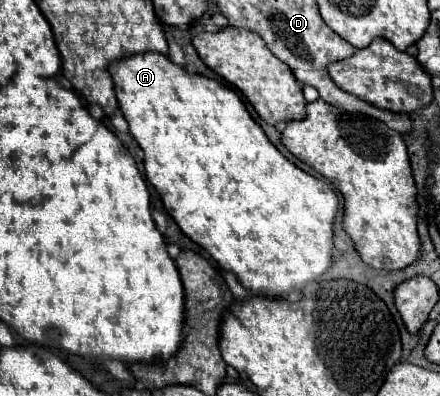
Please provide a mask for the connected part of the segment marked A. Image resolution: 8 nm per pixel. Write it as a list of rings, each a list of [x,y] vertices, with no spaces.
[[[147,51],[147,53],[137,53],[137,55],[123,57],[123,59],[115,59],[109,65],[109,73],[111,73],[113,85],[115,85],[119,109],[123,113],[125,121],[131,125],[131,135],[135,137],[139,147],[145,151],[143,163],[145,163],[145,175],[147,175],[149,183],[159,191],[167,213],[175,219],[175,223],[181,227],[181,231],[187,237],[191,237],[195,243],[199,243],[219,263],[221,269],[233,271],[237,275],[237,279],[241,281],[241,285],[245,289],[249,289],[251,293],[263,293],[269,297],[285,297],[293,291],[301,291],[307,283],[319,279],[329,269],[331,249],[333,249],[333,219],[335,219],[335,213],[339,207],[339,199],[337,199],[335,191],[323,179],[317,179],[317,177],[301,171],[299,167],[295,167],[289,159],[285,159],[277,151],[277,147],[267,139],[263,129],[253,121],[245,103],[235,93],[235,89],[223,85],[217,79],[209,79],[199,73],[195,73],[195,75],[187,73],[185,67],[173,63],[167,55],[157,53],[157,51]]]

